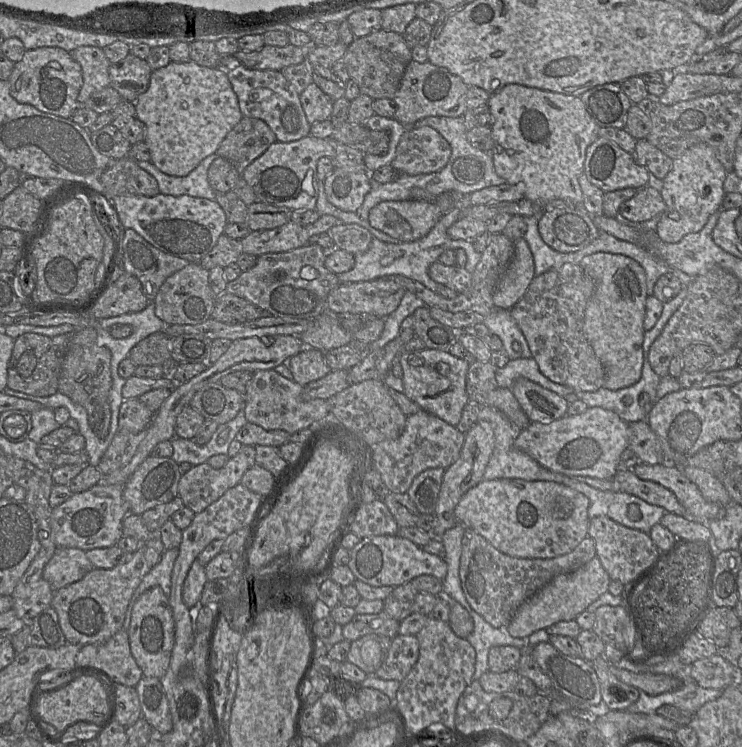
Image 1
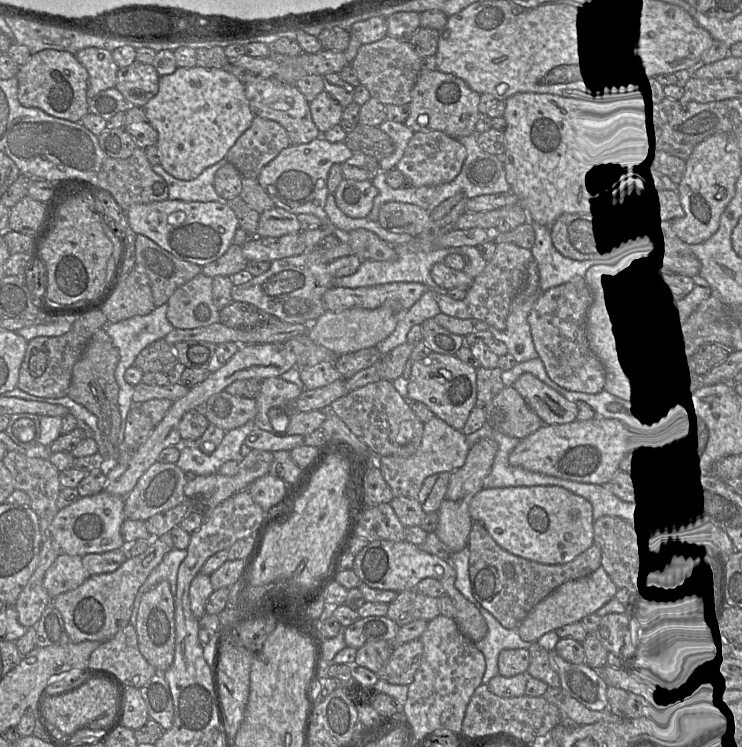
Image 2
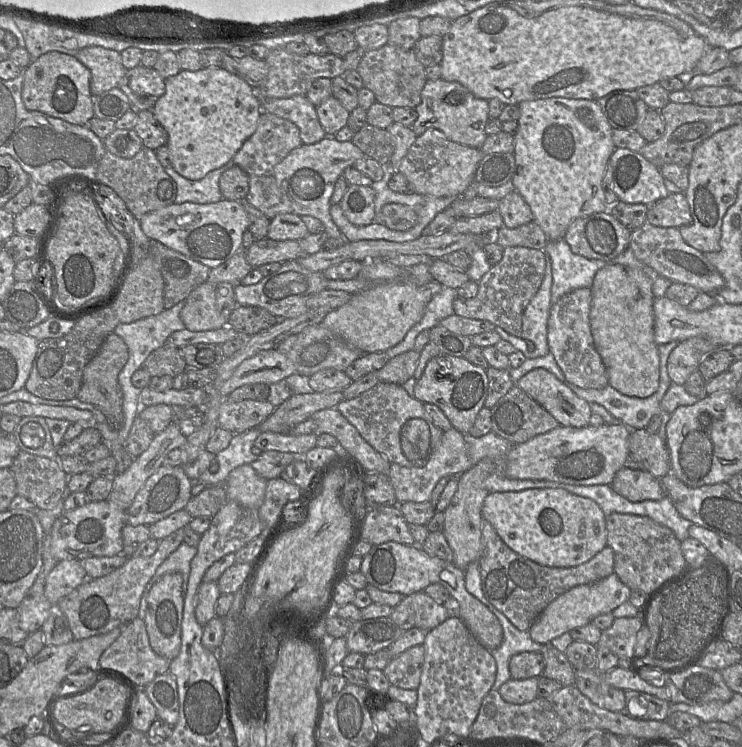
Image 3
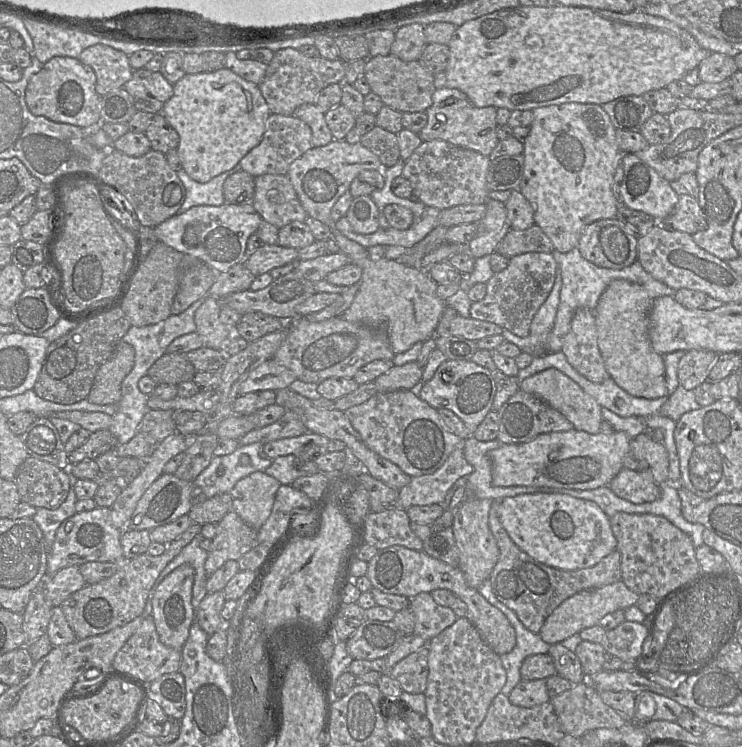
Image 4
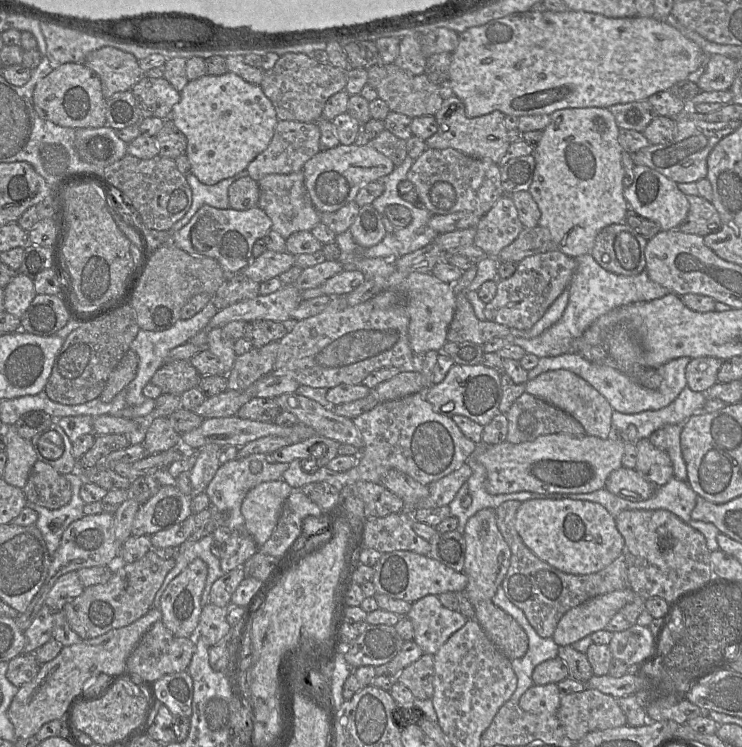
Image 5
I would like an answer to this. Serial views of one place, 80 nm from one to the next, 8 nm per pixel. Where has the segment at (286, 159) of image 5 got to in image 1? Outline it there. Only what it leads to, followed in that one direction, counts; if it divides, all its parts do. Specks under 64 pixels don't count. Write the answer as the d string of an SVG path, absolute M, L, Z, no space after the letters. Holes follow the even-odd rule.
M243 117L227 134L215 153L241 172L275 142L275 134L264 121Z

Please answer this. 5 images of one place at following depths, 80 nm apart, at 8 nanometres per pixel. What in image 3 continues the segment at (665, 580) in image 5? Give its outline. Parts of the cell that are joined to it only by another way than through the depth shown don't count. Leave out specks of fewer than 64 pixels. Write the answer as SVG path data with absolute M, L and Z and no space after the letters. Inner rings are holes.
M612 513L605 518L607 546L614 552L614 573L631 590L653 595L684 575L693 566L687 564L681 541L674 533L645 516Z

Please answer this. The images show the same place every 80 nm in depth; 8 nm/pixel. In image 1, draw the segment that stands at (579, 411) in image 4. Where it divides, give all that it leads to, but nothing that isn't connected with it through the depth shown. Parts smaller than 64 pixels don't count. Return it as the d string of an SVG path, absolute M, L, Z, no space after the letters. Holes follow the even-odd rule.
M517 378L511 390L531 423L549 423L567 415L565 398L527 378Z

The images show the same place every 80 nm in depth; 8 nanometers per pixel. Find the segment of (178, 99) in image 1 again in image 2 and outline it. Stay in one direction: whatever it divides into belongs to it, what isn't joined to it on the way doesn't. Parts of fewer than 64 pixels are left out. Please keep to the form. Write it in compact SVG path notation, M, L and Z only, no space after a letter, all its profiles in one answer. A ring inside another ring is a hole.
M199 66L180 68L159 79L159 90L143 107L158 133L160 164L180 180L196 179L206 168L224 159L237 139L251 126L254 113L245 86L225 69Z

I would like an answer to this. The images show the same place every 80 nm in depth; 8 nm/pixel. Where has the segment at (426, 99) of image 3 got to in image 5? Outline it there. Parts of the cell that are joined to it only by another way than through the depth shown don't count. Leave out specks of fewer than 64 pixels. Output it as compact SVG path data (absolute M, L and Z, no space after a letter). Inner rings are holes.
M454 95L443 100L441 108L434 115L438 130L424 142L432 149L452 148L467 156L500 164L511 144L504 123L505 116L500 111L493 111L480 117L468 118L464 103Z

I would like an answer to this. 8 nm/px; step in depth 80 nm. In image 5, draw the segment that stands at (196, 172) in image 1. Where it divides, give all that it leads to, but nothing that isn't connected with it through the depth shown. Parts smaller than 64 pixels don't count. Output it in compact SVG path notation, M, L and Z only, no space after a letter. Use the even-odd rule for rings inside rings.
M244 170L232 177L221 180L215 185L206 185L201 183L192 173L185 176L192 190L192 204L184 217L173 225L171 233L177 232L183 228L191 220L195 213L205 204L218 209L229 209L229 186L236 180L249 176L249 174L246 170Z

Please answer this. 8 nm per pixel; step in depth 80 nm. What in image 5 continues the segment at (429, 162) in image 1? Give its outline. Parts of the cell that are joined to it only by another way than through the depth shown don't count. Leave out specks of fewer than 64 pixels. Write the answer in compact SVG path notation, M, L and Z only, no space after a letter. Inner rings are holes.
M427 148L407 173L417 190L419 203L433 215L470 212L482 218L503 196L499 165L467 156L458 150Z

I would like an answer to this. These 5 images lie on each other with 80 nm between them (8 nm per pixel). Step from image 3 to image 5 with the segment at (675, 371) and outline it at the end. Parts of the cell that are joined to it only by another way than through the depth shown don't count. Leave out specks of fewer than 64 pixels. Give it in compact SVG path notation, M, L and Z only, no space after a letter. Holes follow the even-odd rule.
M714 357L691 359L685 371L687 386L695 392L706 392L717 383L717 373L722 362Z

